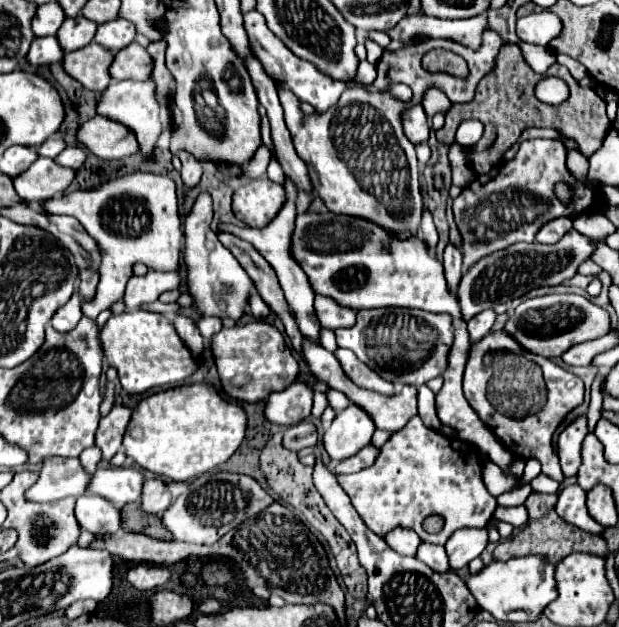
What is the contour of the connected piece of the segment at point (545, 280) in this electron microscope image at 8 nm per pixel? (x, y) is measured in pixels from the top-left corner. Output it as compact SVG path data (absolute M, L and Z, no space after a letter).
M571 229L569 233L565 233L565 237L557 245L515 243L509 249L503 249L503 251L497 251L479 259L461 277L459 291L457 291L457 297L461 297L461 313L465 321L489 309L491 305L507 303L515 297L525 295L525 291L531 291L535 287L541 287L541 285L551 287L551 285L559 285L571 279L577 273L577 267L595 253L597 243L599 241L589 239L587 235L581 235L579 231Z

